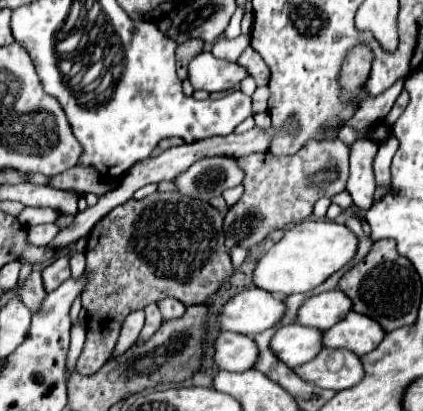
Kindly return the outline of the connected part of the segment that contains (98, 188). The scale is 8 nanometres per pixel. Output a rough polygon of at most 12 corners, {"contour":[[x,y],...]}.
{"contour":[[74,166],[50,178],[52,188],[76,188],[81,194],[118,187],[100,180],[95,168]]}

